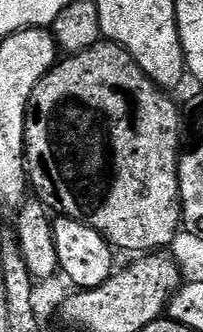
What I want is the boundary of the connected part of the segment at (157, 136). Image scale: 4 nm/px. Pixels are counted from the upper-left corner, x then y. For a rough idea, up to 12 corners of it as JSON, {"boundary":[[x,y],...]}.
{"boundary":[[117,43],[32,90],[35,198],[113,248],[182,227],[182,111]]}

